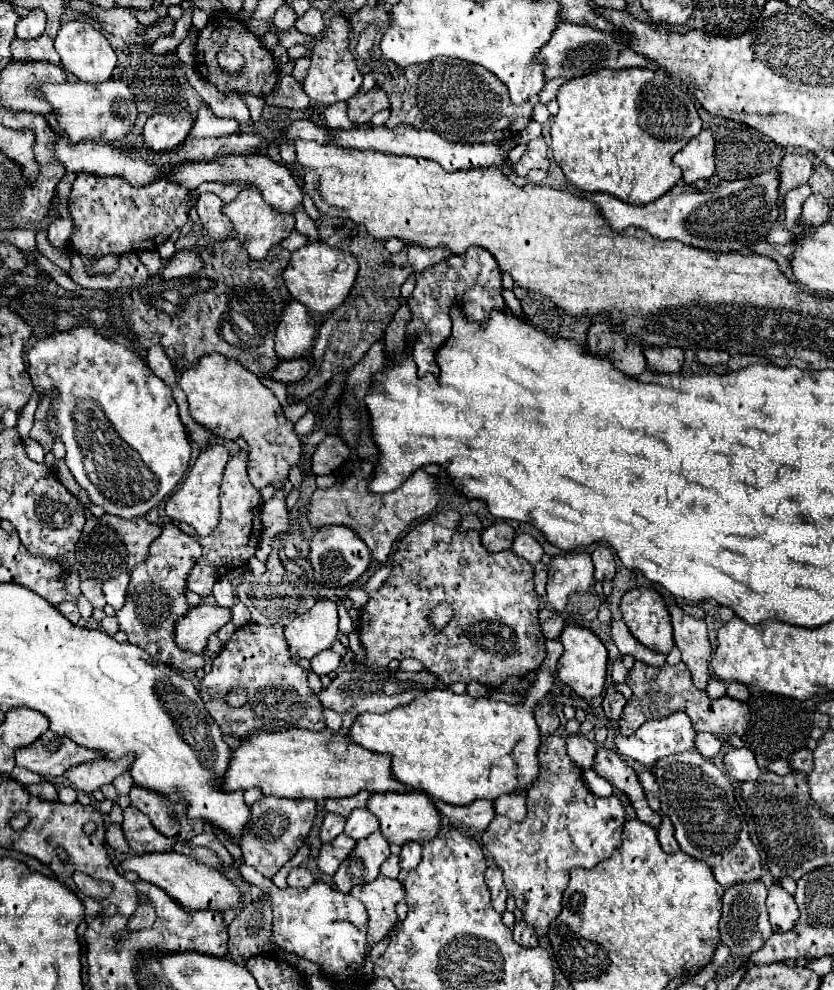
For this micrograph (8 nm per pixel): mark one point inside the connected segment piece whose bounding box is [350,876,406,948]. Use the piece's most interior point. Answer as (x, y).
(380, 897)

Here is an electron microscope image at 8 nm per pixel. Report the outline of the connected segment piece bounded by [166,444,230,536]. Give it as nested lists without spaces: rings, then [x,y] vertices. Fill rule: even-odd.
[[[210,444],[198,456],[196,464],[188,472],[188,478],[180,484],[180,488],[166,502],[166,516],[172,522],[190,524],[196,530],[198,536],[208,536],[208,532],[218,526],[218,520],[220,520],[218,492],[220,492],[222,472],[224,472],[224,466],[226,466],[228,458],[230,458],[230,454],[228,454],[228,448],[224,444]]]

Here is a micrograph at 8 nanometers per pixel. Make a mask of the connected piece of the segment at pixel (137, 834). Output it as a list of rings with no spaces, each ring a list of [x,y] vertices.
[[[128,806],[124,810],[124,824],[122,824],[124,836],[132,852],[136,854],[152,854],[152,852],[170,852],[174,848],[174,840],[162,836],[160,832],[154,832],[154,826],[142,812],[138,812],[134,806]]]

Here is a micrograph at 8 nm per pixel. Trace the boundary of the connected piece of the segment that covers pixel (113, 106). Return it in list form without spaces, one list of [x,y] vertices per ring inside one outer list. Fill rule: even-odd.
[[[108,80],[102,84],[88,82],[60,82],[60,84],[44,84],[42,94],[52,108],[62,130],[68,134],[72,142],[112,142],[128,134],[136,122],[136,102],[124,82]]]

